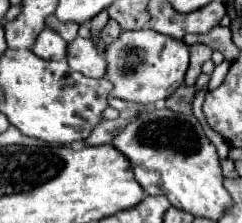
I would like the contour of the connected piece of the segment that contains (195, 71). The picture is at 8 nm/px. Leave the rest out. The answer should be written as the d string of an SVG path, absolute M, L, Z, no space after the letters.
M193 44L193 46L189 46L189 50L191 50L191 64L189 64L189 70L185 74L185 84L187 86L195 84L197 76L201 74L201 66L207 60L211 60L211 54L213 54L213 50L207 44Z

